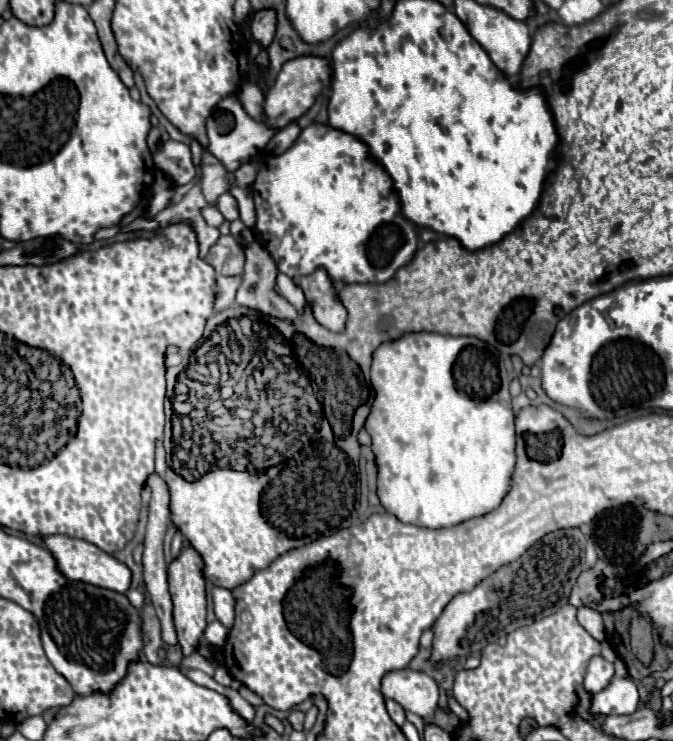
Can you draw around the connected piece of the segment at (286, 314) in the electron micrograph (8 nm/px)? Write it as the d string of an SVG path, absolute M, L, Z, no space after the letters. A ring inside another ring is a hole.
M254 241L244 249L244 255L246 263L244 263L242 285L238 287L236 293L236 303L266 315L296 321L298 319L296 307L290 305L286 297L274 289L278 269L268 251L258 241Z

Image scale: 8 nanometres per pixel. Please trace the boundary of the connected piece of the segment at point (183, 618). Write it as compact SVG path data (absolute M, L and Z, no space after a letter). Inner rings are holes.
M186 543L182 555L174 559L168 567L168 585L174 603L174 625L180 635L180 647L184 655L198 651L200 639L206 629L206 591L204 591L204 577L202 577L202 559L200 555Z

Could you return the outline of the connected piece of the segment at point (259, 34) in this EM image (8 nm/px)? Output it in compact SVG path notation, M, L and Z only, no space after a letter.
M262 9L262 11L254 13L252 23L250 23L250 33L252 33L252 39L262 49L266 49L272 43L274 31L276 31L276 13L274 11Z

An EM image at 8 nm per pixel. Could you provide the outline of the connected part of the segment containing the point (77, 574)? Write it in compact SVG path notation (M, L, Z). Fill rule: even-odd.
M52 535L52 537L44 537L46 547L50 549L50 553L54 555L58 569L72 581L84 581L84 583L92 583L96 587L104 587L104 589L112 589L118 593L126 593L132 585L132 571L128 569L128 565L124 565L122 561L118 561L116 557L108 555L106 551L98 549L96 545L82 541L82 539L70 539L66 535Z

